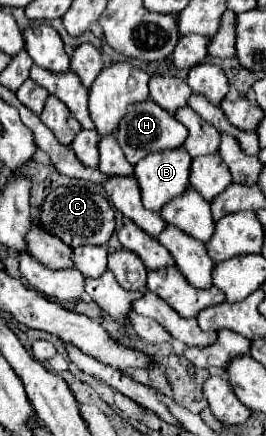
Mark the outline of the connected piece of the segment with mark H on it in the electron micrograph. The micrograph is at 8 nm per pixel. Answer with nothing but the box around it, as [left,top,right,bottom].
[115,100,187,166]

